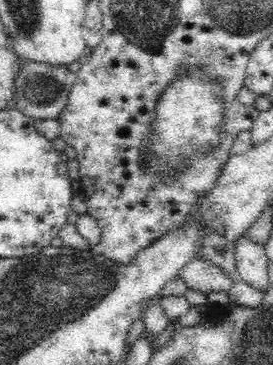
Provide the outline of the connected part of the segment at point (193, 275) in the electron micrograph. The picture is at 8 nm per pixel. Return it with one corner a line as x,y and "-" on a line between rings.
196,259
184,265
180,271
181,278
188,284
188,289
212,293
212,291
230,291
239,279
234,279
224,272
222,266
206,259

